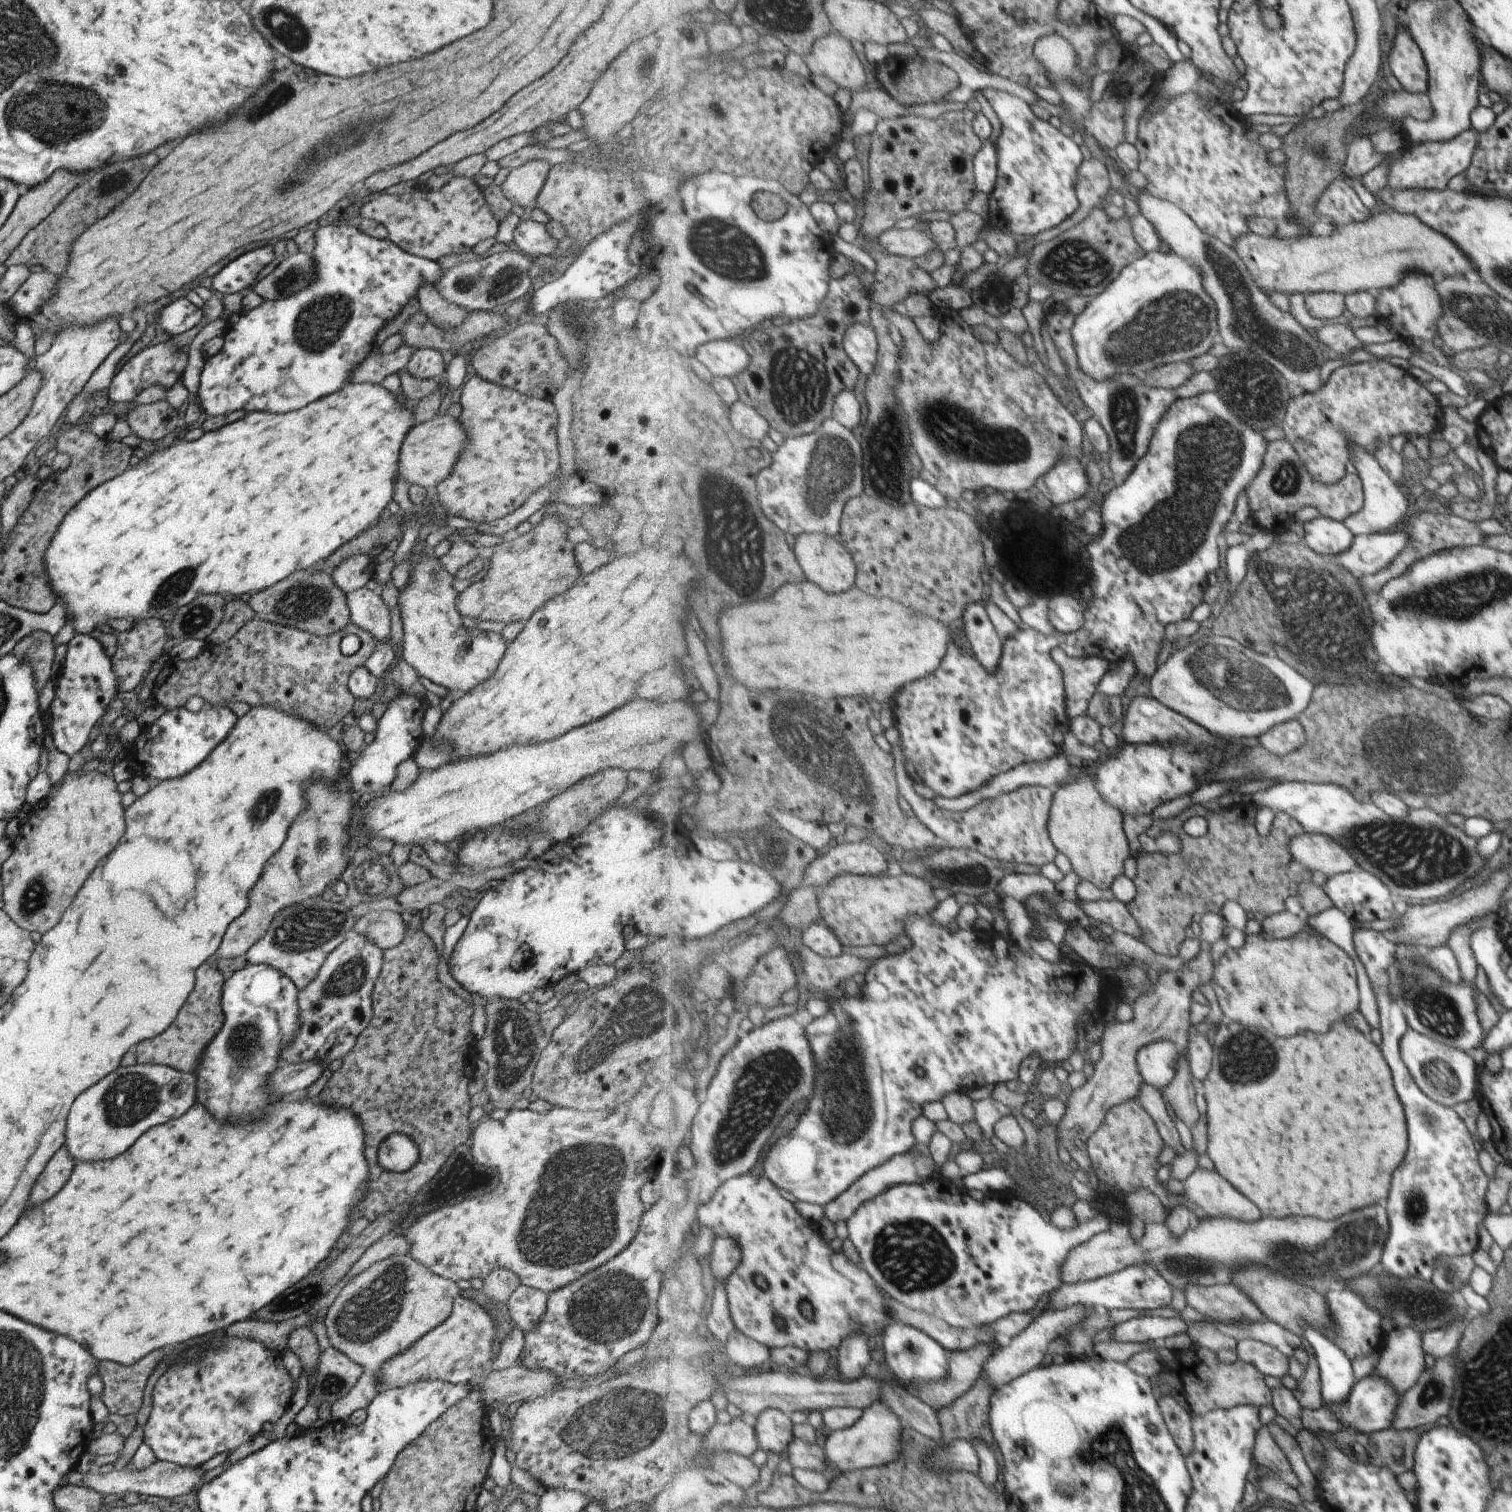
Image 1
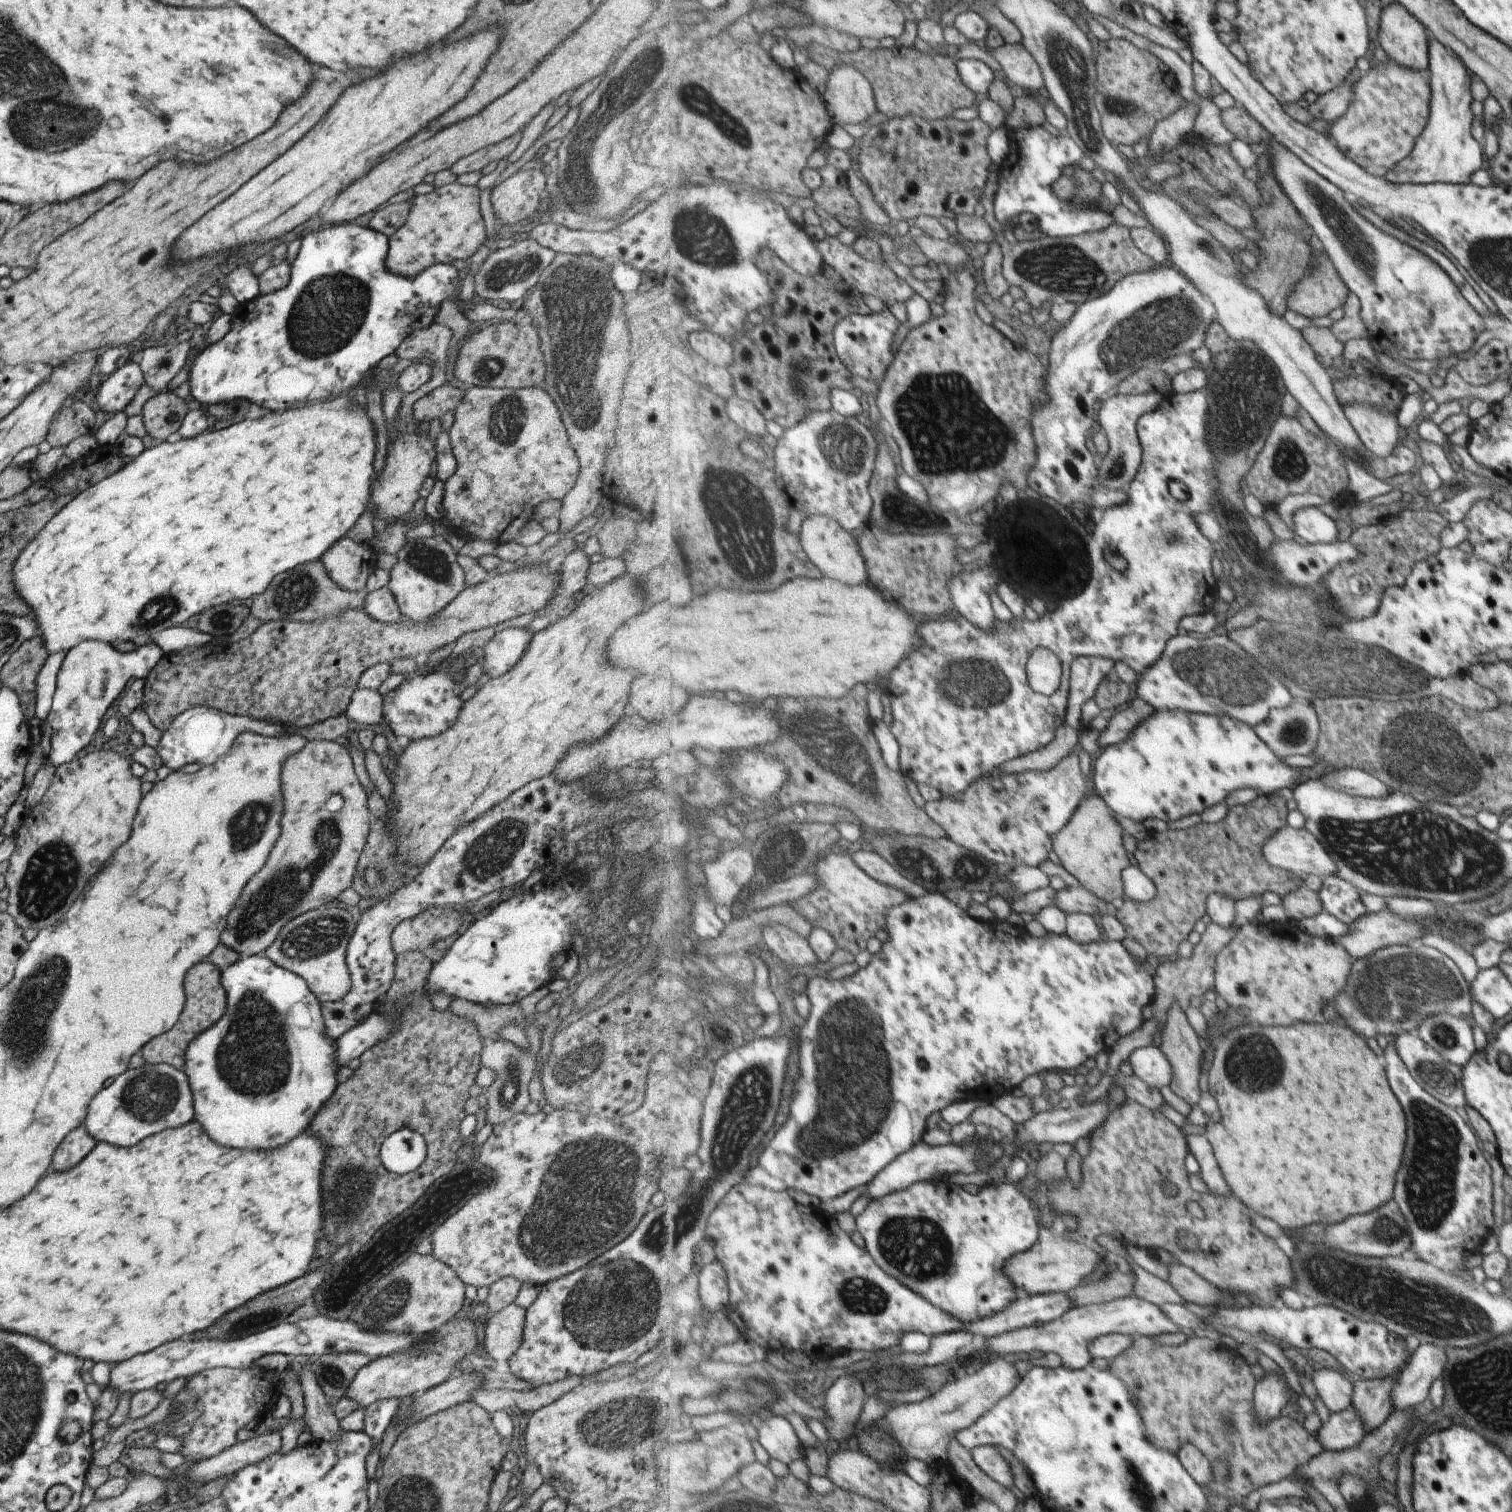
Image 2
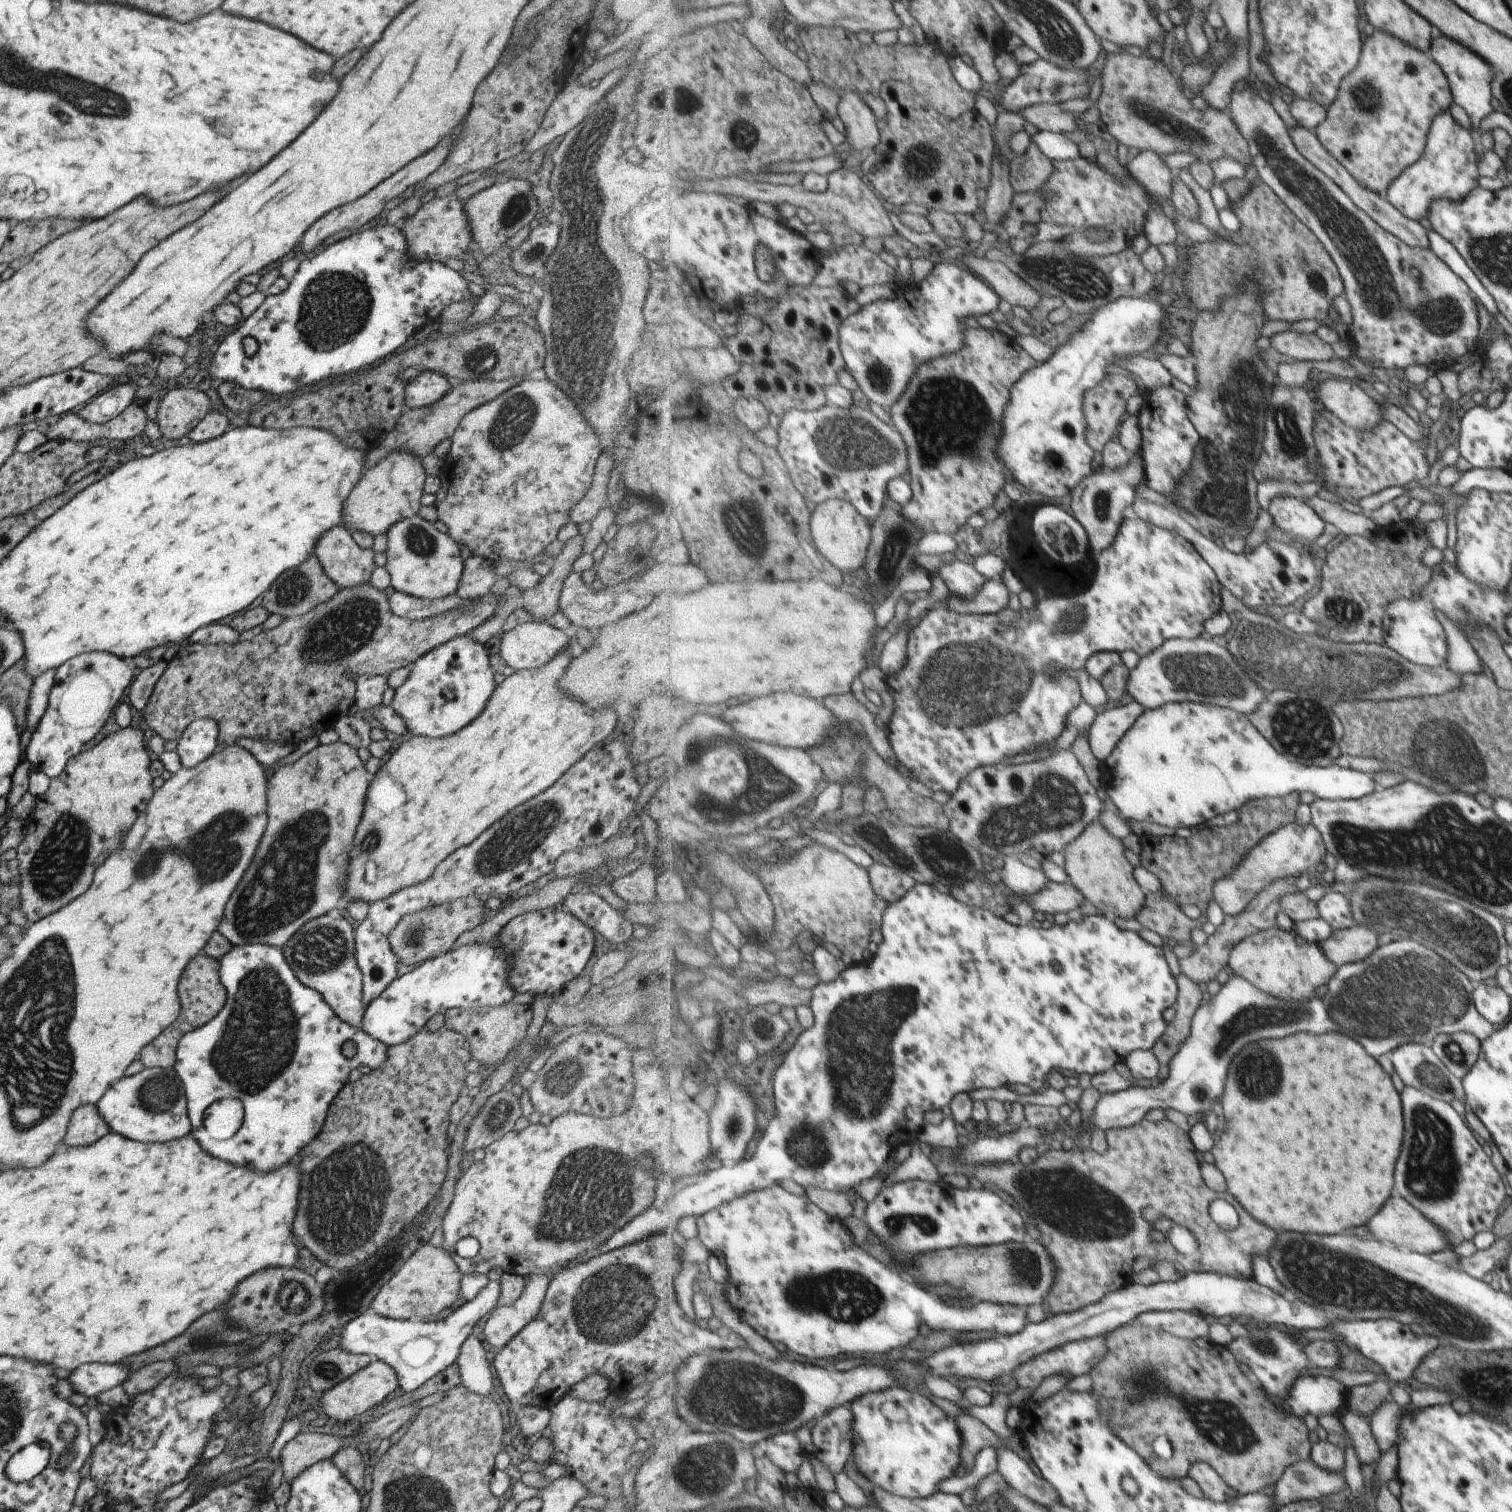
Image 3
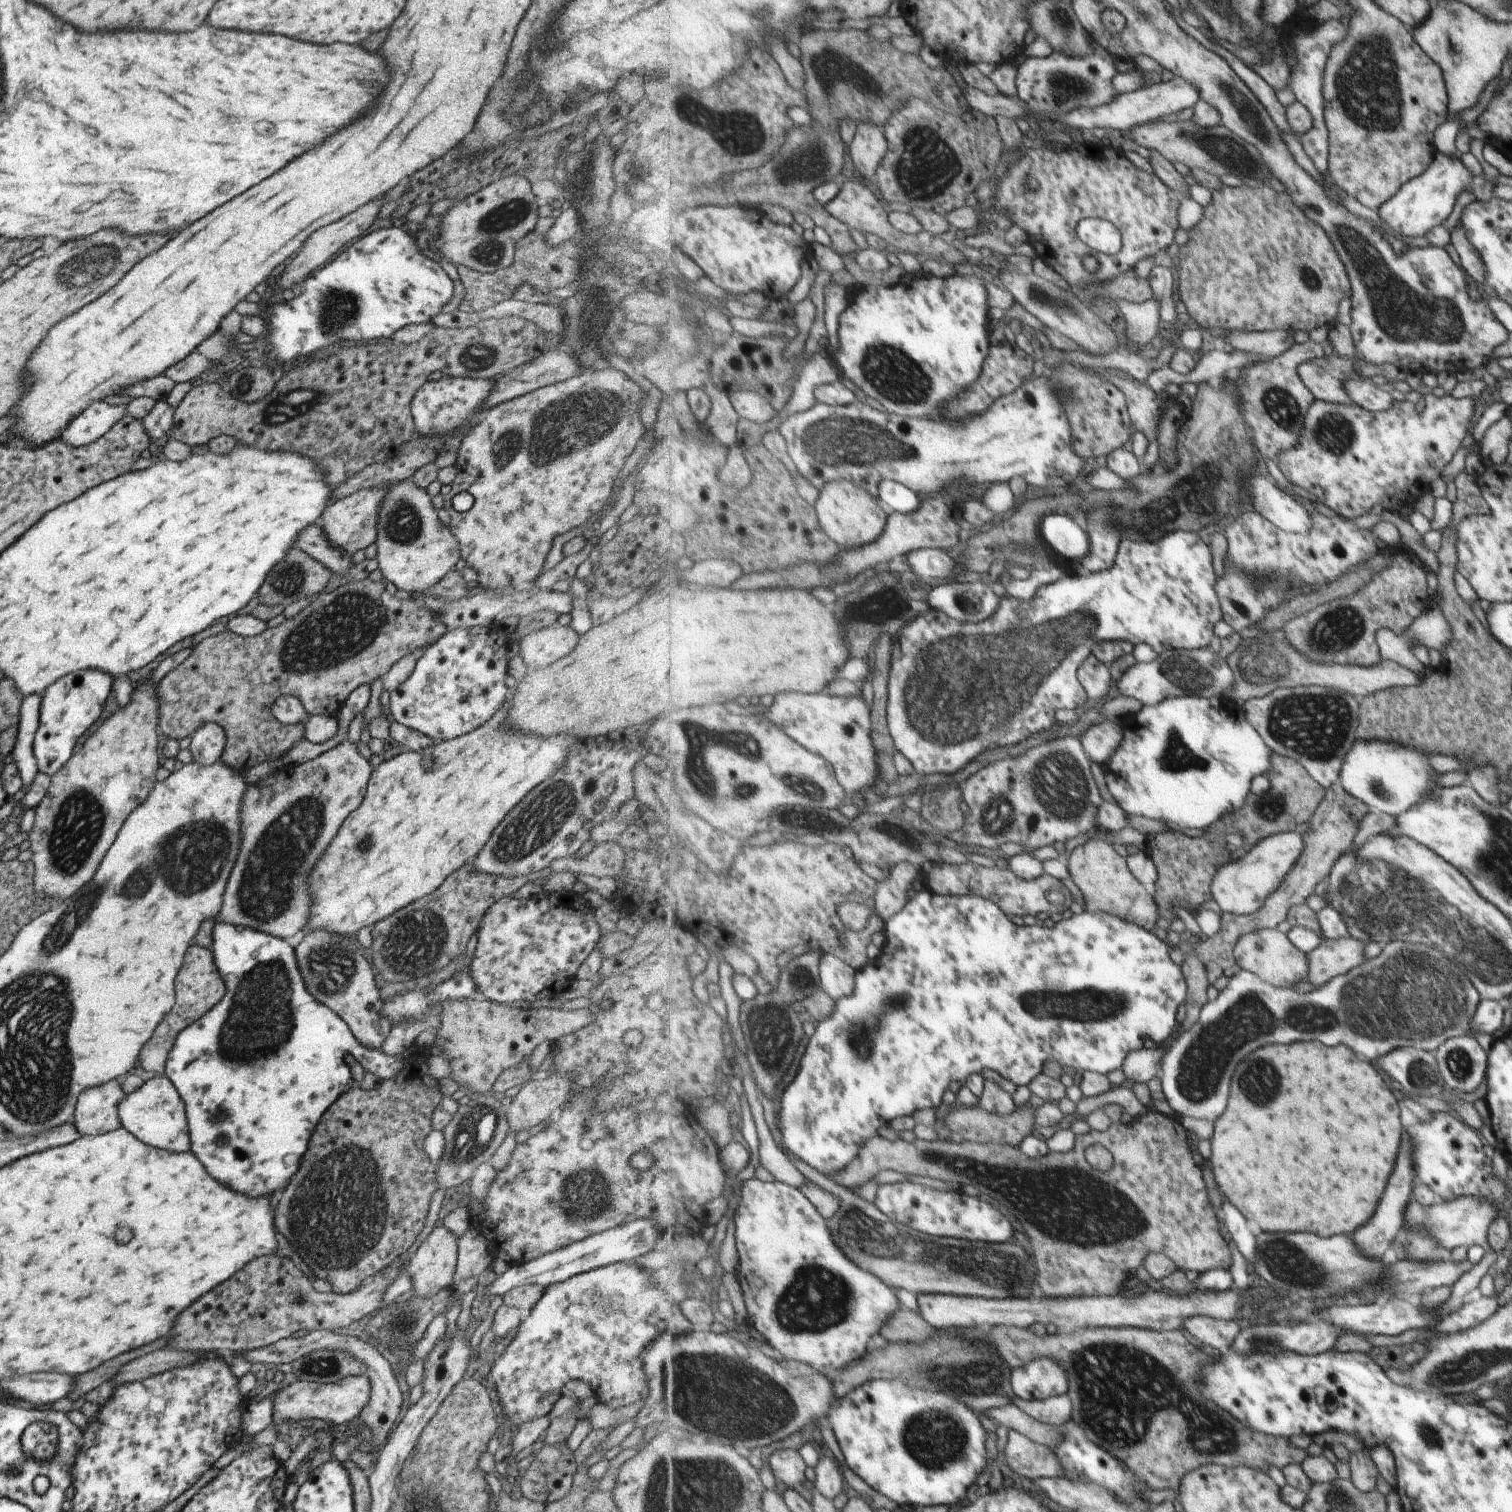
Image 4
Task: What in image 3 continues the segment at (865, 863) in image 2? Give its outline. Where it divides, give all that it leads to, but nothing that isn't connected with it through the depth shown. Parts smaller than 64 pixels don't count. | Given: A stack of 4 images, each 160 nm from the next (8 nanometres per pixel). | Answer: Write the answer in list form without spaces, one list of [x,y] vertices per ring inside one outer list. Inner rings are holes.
[[[872,864],[869,876],[878,895],[892,903],[900,901],[917,884],[908,870],[888,868],[882,864]]]

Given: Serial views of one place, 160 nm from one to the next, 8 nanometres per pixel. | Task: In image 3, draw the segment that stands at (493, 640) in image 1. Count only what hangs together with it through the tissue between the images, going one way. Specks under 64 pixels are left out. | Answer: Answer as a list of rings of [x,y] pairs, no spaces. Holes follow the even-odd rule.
[[[420,516],[404,518],[388,530],[388,561],[385,570],[394,590],[426,600],[440,600],[455,595],[462,578],[464,561],[459,545],[448,535],[438,532],[434,523]],[[528,622],[502,635],[498,654],[506,666],[524,670],[546,664],[568,644],[570,638],[549,622]]]

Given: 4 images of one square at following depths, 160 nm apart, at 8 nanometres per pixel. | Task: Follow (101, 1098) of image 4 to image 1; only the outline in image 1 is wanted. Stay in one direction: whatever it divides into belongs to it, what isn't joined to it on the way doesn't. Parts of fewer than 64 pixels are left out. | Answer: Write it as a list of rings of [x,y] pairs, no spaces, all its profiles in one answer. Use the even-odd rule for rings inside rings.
[[[62,1146],[44,1168],[38,1182],[34,1184],[34,1190],[30,1196],[34,1200],[34,1204],[54,1198],[56,1192],[67,1184],[75,1164],[74,1160],[70,1158],[70,1154],[66,1154],[66,1146]]]

